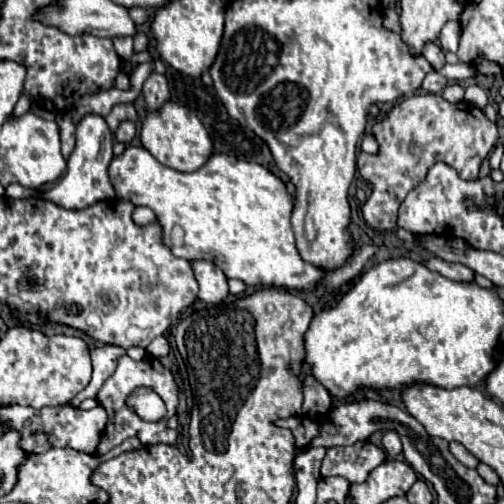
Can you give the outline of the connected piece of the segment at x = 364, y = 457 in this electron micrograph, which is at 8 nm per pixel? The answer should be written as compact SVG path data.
M356 442L352 446L328 448L320 474L322 476L342 476L348 482L364 482L376 466L386 460L386 454L380 446L372 442Z

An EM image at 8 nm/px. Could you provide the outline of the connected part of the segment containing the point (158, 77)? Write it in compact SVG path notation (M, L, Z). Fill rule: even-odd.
M150 72L150 76L144 82L142 96L148 102L148 110L158 110L166 100L170 100L168 80L158 72Z

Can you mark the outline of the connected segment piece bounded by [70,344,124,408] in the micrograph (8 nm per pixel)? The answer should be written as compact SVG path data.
M104 344L104 346L92 346L90 348L90 356L92 356L92 380L90 384L78 394L74 396L74 400L70 400L70 406L80 406L82 400L86 398L96 398L98 390L102 388L102 384L114 374L116 370L116 364L118 364L118 358L124 354L122 348L118 346L110 346L110 344Z

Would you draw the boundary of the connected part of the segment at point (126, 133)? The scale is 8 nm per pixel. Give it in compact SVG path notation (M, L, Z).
M122 120L116 128L116 138L120 142L130 142L136 136L136 124L132 120Z

